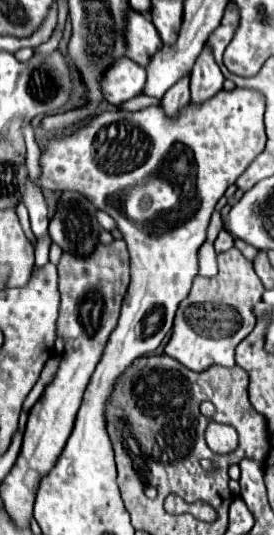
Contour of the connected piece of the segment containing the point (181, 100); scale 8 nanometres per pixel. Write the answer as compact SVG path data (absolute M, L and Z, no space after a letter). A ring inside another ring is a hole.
M181 79L177 85L173 85L167 95L163 95L161 99L161 107L165 111L165 115L169 115L171 119L175 119L179 115L181 109L185 109L189 105L189 79Z

